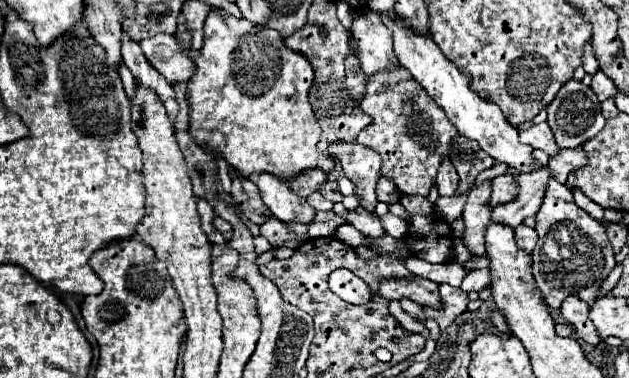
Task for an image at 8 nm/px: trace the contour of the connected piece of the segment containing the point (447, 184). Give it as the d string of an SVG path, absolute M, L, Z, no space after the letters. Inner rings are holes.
M449 159L443 161L443 165L439 167L439 173L437 173L437 191L439 191L439 197L453 197L457 193L457 187L459 187L459 181L457 181L457 171L453 167L453 163Z

